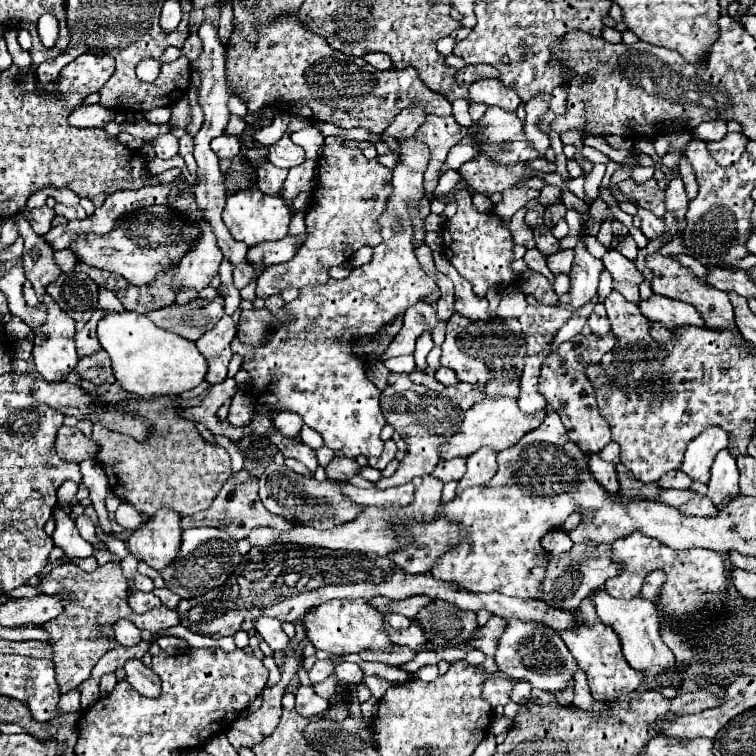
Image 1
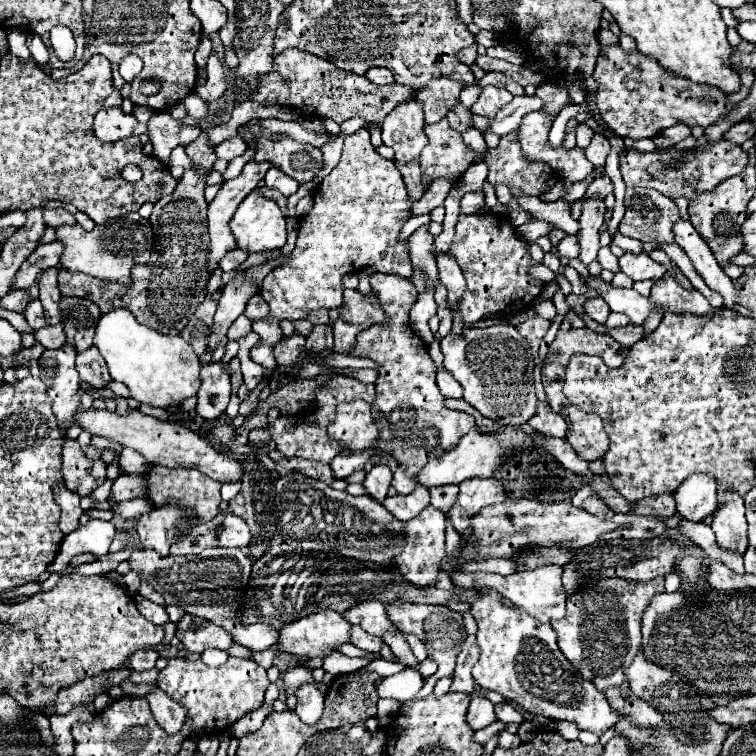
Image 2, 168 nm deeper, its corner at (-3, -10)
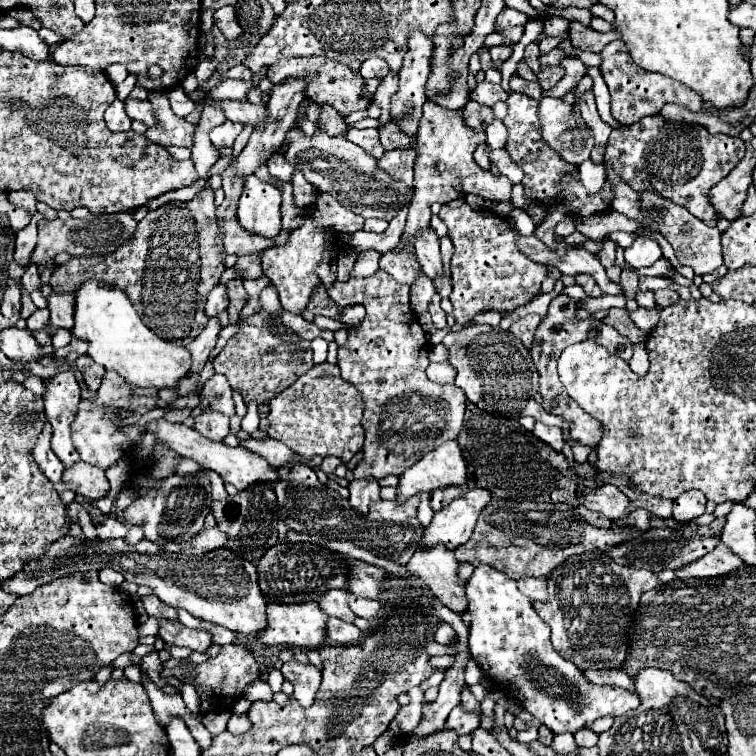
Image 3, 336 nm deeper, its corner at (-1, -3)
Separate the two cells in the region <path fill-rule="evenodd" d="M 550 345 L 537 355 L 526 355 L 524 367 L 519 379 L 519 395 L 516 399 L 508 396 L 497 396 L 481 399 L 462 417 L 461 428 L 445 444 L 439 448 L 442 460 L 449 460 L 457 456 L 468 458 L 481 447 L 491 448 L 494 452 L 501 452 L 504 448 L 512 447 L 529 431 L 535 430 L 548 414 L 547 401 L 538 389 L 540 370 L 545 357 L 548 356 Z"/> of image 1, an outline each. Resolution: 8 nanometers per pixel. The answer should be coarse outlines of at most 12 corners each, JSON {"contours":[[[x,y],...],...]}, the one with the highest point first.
{"contours":[[[550,345],[526,355],[519,379],[518,408],[527,414],[549,409],[538,389]],[[508,396],[481,399],[439,448],[442,460],[501,452],[548,414]]]}

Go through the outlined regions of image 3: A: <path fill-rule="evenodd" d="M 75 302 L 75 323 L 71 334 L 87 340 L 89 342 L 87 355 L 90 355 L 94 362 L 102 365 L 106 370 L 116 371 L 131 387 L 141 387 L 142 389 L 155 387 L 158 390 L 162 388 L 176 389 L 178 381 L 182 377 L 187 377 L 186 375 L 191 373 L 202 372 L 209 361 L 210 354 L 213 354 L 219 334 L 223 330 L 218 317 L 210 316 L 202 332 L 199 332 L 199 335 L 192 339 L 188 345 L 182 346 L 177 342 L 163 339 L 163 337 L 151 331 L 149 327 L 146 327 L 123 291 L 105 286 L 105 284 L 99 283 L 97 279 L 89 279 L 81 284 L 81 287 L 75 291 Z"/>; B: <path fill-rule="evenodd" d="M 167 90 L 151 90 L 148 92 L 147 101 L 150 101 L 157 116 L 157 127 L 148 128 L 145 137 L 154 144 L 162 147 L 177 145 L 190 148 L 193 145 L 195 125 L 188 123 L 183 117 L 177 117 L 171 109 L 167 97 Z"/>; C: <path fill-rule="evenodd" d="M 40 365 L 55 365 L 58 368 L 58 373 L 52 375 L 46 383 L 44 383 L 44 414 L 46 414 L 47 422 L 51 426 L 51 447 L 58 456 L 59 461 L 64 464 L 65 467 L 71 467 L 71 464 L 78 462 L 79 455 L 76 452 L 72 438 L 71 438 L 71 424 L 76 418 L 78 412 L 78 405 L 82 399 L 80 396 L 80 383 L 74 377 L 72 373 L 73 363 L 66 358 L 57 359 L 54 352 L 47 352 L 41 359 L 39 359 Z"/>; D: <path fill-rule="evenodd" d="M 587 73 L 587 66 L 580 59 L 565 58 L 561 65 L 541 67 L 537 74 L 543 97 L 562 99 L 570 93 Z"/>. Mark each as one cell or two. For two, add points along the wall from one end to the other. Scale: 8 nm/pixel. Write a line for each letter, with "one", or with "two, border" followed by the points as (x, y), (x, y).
A: two, border (185, 346), (191, 355), (190, 370), (192, 372)
B: one
C: one
D: two, border (561, 65), (564, 73), (552, 87), (543, 90)

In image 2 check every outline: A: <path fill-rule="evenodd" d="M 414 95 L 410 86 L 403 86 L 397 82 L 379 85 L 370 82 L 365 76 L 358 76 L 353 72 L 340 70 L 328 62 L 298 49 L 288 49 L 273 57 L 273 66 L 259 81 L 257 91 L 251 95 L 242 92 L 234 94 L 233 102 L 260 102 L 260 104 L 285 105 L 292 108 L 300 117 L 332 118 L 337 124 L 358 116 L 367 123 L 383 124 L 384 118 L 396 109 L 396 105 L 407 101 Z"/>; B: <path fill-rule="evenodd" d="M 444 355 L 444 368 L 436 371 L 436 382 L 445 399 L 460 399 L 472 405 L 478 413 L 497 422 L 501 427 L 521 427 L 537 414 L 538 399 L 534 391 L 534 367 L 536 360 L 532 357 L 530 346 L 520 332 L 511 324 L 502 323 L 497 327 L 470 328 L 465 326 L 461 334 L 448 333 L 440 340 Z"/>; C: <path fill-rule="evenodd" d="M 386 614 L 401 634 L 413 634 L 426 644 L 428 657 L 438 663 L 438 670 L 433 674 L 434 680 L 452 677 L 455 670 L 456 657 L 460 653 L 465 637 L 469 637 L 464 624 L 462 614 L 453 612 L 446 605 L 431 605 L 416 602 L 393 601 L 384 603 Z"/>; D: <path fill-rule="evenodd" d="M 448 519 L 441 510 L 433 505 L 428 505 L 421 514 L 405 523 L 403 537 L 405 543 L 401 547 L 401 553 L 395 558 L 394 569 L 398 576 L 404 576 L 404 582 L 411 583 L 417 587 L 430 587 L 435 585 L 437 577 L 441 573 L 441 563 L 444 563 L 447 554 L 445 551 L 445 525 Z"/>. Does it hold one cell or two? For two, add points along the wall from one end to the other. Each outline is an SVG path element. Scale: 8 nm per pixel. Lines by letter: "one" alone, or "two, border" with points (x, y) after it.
A: one
B: two, border (444, 367), (459, 384), (463, 397)
C: one
D: one

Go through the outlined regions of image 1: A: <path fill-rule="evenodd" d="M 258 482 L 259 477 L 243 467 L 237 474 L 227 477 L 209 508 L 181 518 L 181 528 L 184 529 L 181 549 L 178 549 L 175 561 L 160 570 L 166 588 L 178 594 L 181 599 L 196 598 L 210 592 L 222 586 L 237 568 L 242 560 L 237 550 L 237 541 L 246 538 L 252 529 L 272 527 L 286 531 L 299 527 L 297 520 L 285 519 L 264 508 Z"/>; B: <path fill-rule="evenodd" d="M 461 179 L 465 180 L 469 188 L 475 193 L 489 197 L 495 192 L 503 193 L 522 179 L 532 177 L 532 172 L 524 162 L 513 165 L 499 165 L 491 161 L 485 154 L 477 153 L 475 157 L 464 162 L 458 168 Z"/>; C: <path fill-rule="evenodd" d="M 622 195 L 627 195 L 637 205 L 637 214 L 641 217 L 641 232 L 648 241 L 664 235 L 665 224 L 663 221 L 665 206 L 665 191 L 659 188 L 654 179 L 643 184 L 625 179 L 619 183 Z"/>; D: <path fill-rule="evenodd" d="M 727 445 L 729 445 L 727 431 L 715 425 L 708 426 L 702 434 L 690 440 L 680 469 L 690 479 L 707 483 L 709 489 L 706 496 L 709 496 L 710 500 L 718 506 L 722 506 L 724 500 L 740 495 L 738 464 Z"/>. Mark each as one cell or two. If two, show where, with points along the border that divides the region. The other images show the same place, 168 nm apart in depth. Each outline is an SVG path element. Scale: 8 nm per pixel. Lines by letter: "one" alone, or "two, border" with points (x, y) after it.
A: two, border (184, 529), (200, 526), (221, 527), (237, 540)
B: one
C: two, border (637, 205), (645, 207), (661, 218)
D: two, border (726, 448), (721, 449), (712, 459), (709, 467), (708, 483)

